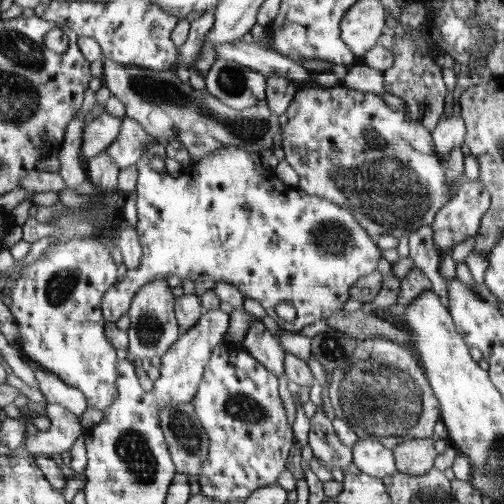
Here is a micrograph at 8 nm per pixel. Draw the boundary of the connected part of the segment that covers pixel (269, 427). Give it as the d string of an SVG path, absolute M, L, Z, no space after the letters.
M221 344L211 360L191 401L206 431L208 459L196 478L201 493L221 503L242 501L254 491L274 485L286 468L294 444L292 426L278 392L278 378L246 351L235 352Z

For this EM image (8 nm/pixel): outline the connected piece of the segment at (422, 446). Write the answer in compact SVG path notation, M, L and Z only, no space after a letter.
M414 438L393 448L393 455L398 473L418 476L426 474L434 466L437 451L431 438Z

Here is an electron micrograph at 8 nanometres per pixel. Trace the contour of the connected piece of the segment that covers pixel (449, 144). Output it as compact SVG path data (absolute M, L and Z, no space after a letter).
M455 112L441 116L432 133L432 138L438 149L438 154L441 156L441 160L447 162L449 153L454 148L465 148L466 134L465 121L461 116L458 116Z

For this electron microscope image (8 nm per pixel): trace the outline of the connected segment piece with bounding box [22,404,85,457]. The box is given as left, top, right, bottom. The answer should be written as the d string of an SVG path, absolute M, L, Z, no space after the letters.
M47 404L46 414L51 422L49 430L36 431L36 434L26 432L22 445L34 456L36 453L44 453L52 457L53 454L70 451L72 444L85 433L80 419L60 404Z

